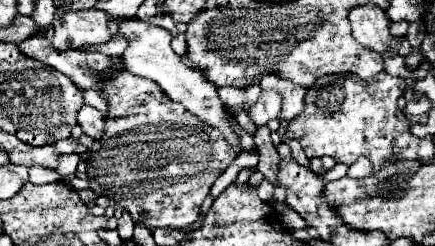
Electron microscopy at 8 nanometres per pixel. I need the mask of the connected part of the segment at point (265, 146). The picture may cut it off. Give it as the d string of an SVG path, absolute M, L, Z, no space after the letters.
M259 126L255 132L255 144L259 150L259 164L255 166L257 172L261 172L273 186L277 186L277 162L279 154L269 138L271 130L267 126Z

